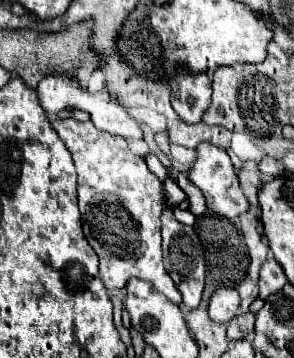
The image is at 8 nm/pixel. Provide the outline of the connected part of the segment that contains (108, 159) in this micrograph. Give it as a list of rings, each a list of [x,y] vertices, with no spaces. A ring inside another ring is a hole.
[[[52,119],[50,125],[74,157],[82,227],[90,247],[100,257],[100,279],[106,289],[124,289],[126,281],[136,277],[150,281],[162,295],[180,305],[180,293],[164,269],[160,251],[162,181],[150,173],[146,157],[132,153],[126,139],[102,133],[90,121]]]

